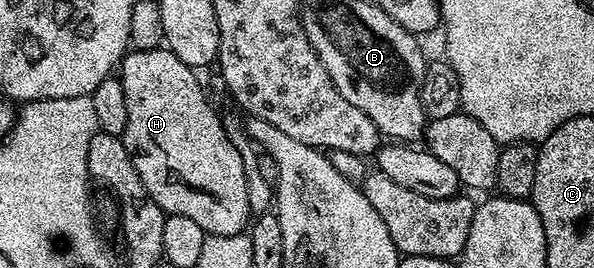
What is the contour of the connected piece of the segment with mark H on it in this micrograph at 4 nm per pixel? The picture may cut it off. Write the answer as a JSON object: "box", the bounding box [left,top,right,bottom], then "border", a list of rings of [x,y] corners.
{"box":[118,48,252,236],"border":[[[167,48],[133,50],[120,59],[118,77],[122,92],[126,92],[126,128],[122,135],[124,146],[130,152],[134,168],[146,192],[165,212],[194,220],[205,235],[234,236],[245,233],[250,222],[252,205],[246,197],[246,172],[238,148],[226,136],[221,115],[208,103],[200,91],[197,71],[182,64],[178,56]]]}

